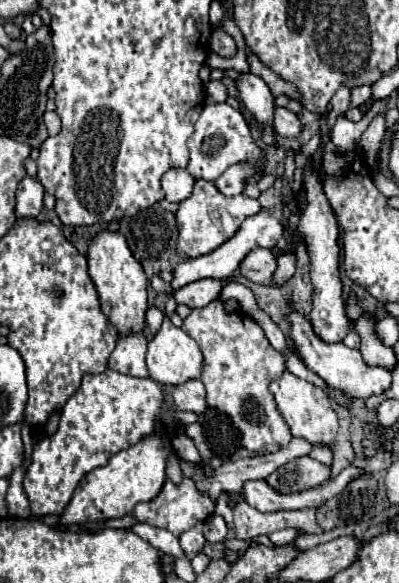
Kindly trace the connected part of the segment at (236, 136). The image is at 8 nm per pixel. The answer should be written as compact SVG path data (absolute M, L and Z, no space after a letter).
M212 104L206 106L198 118L198 122L194 124L194 134L190 136L190 162L186 166L186 170L192 174L194 180L204 178L204 180L216 180L226 168L230 168L236 162L248 160L254 162L258 166L258 174L252 176L252 184L260 178L260 166L264 160L262 150L252 142L252 134L250 128L242 116L240 110L232 108L230 104Z

